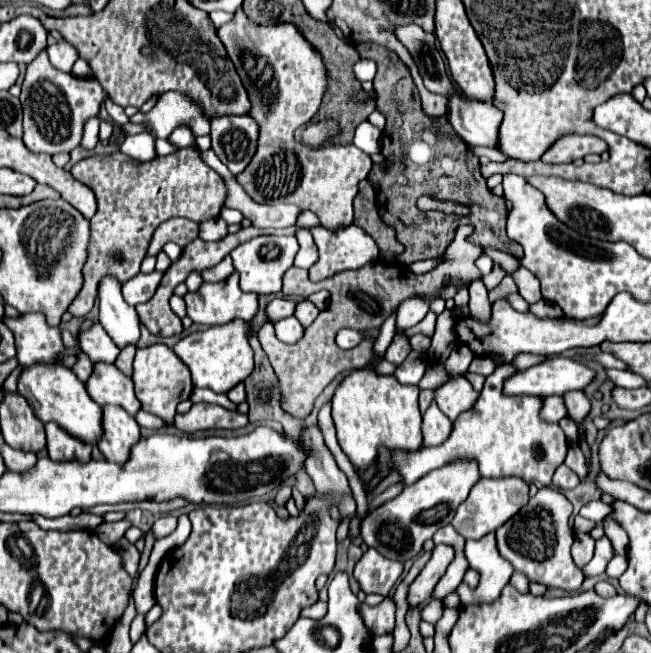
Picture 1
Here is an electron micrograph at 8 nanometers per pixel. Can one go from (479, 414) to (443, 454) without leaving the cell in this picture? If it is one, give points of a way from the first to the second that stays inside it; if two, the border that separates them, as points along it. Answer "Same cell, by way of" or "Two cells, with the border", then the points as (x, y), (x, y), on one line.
Same cell, by way of (462, 431)

